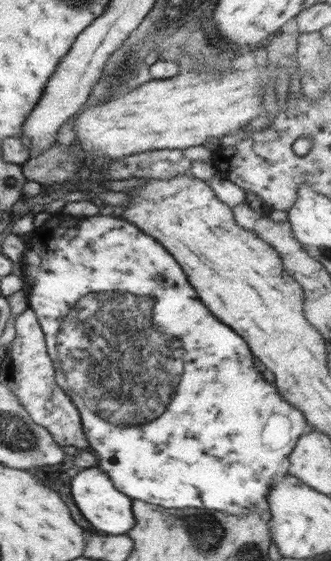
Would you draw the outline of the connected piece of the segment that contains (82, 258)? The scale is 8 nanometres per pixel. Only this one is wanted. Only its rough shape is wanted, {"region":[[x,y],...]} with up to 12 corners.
{"region":[[155,238],[22,257],[113,485],[246,514],[309,429]]}

